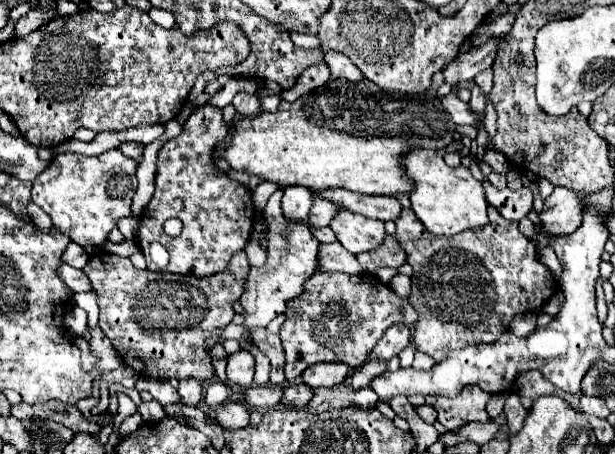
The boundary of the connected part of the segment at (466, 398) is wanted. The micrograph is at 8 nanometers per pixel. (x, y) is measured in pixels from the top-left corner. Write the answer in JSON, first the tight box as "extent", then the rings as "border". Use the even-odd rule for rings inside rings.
{"extent":[426,384,490,430],"border":[[[476,384],[462,388],[460,396],[444,398],[444,396],[426,396],[426,404],[430,404],[438,412],[438,422],[448,430],[458,430],[468,422],[486,422],[490,416],[486,412],[486,404],[490,394]]]}

